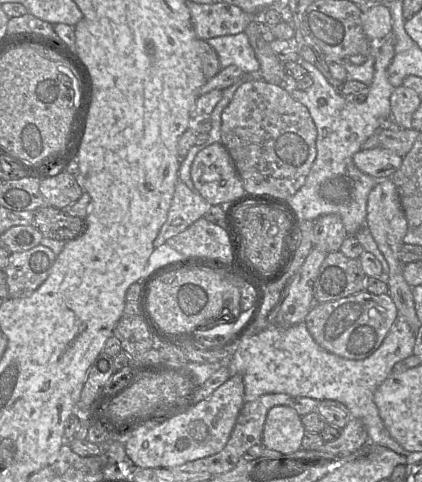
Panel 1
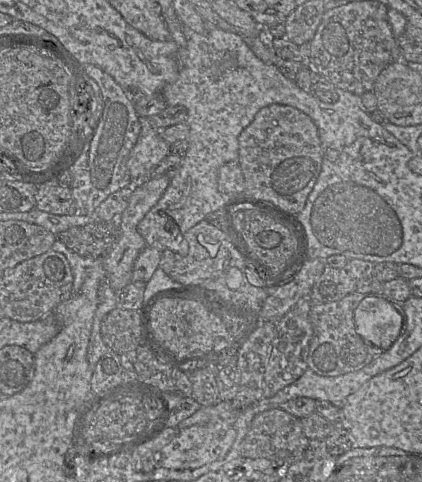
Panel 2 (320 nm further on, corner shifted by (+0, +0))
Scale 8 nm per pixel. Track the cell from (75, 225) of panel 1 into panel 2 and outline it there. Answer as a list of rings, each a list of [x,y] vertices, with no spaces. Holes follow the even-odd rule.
[[[110,221],[72,226],[55,235],[70,251],[85,259],[104,258],[120,238],[120,227]]]

